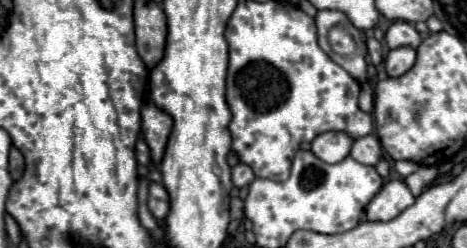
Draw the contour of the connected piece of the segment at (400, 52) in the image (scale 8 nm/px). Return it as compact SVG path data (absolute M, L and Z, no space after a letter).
M399 47L389 51L389 55L385 57L385 71L389 77L401 77L403 73L407 73L407 69L411 69L415 65L415 49L411 47Z

